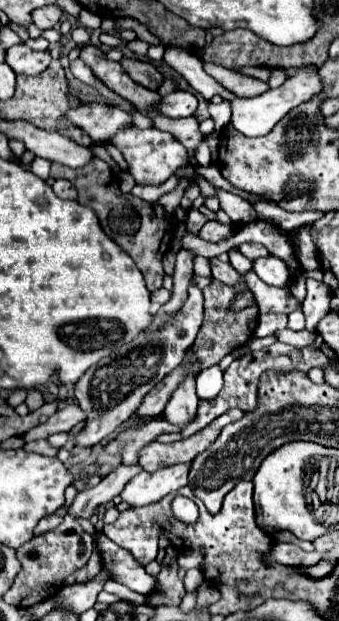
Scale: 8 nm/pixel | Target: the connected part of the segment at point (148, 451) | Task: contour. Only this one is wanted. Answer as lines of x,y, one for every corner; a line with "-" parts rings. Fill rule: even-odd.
228,410
224,412
220,418
216,418
216,422
208,424
204,430
192,434
190,438
184,438
180,442
174,444
160,444
160,442
150,442
140,450
138,456
138,464
146,470
146,472
156,472
158,468
164,466
174,466
174,464
182,464
182,462
192,462
200,452
208,450
208,446
214,444
214,440
218,438
218,434
222,432
222,428
230,422
236,422
244,416
244,412
240,410

